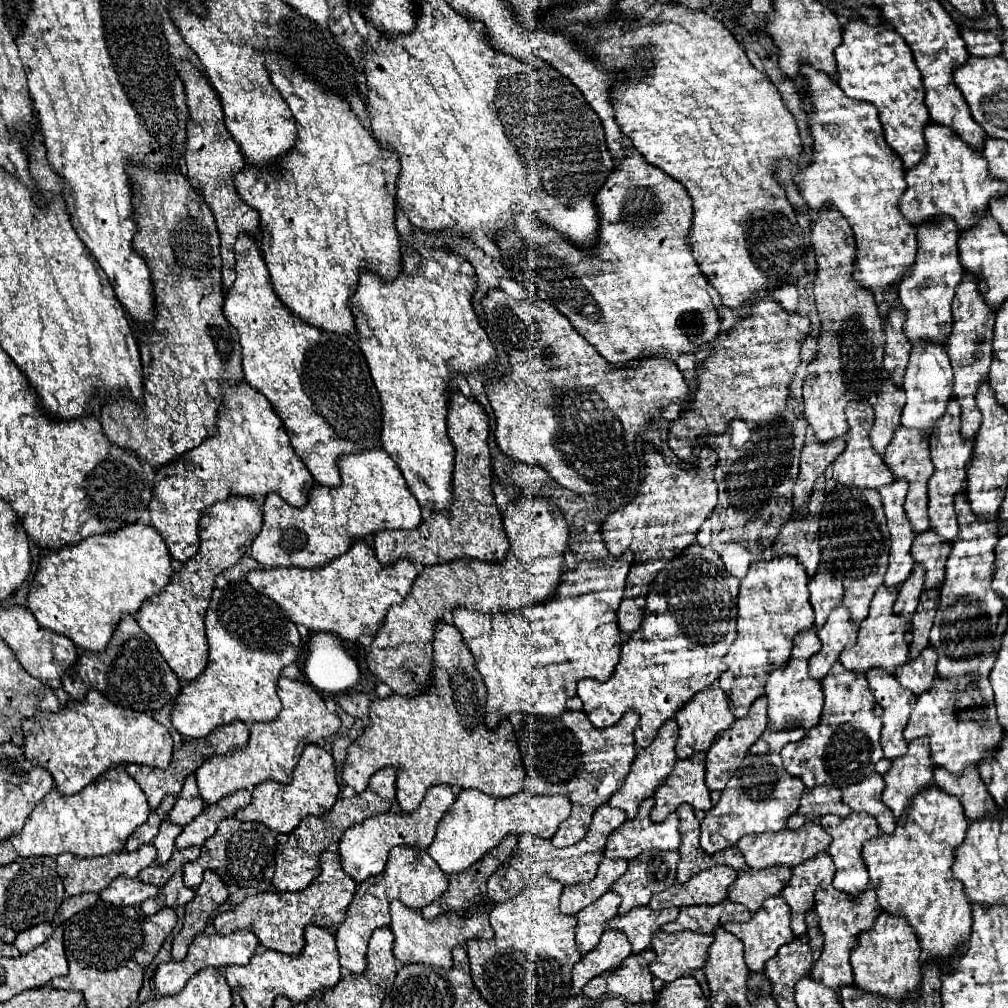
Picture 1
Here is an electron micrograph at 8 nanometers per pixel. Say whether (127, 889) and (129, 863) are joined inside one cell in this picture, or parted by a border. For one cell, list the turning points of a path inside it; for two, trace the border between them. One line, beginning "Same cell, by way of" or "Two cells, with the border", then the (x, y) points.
Two cells, with the border (99, 894), (102, 890), (108, 888), (118, 876), (126, 876), (126, 878), (133, 879), (138, 877)

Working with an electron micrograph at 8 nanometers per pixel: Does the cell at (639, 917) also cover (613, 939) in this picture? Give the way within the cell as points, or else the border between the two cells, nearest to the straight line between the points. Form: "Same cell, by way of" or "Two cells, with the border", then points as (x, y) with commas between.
Two cells, with the border (609, 927), (615, 928), (616, 930), (620, 930), (622, 934), (626, 935), (628, 942), (630, 942), (631, 944), (633, 953)

